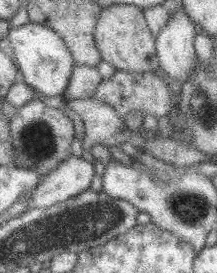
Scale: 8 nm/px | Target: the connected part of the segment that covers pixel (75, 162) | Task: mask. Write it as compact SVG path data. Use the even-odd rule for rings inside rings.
M73 155L62 162L57 170L45 175L31 190L29 209L49 208L81 194L90 188L94 174L93 162L89 156L81 159Z

